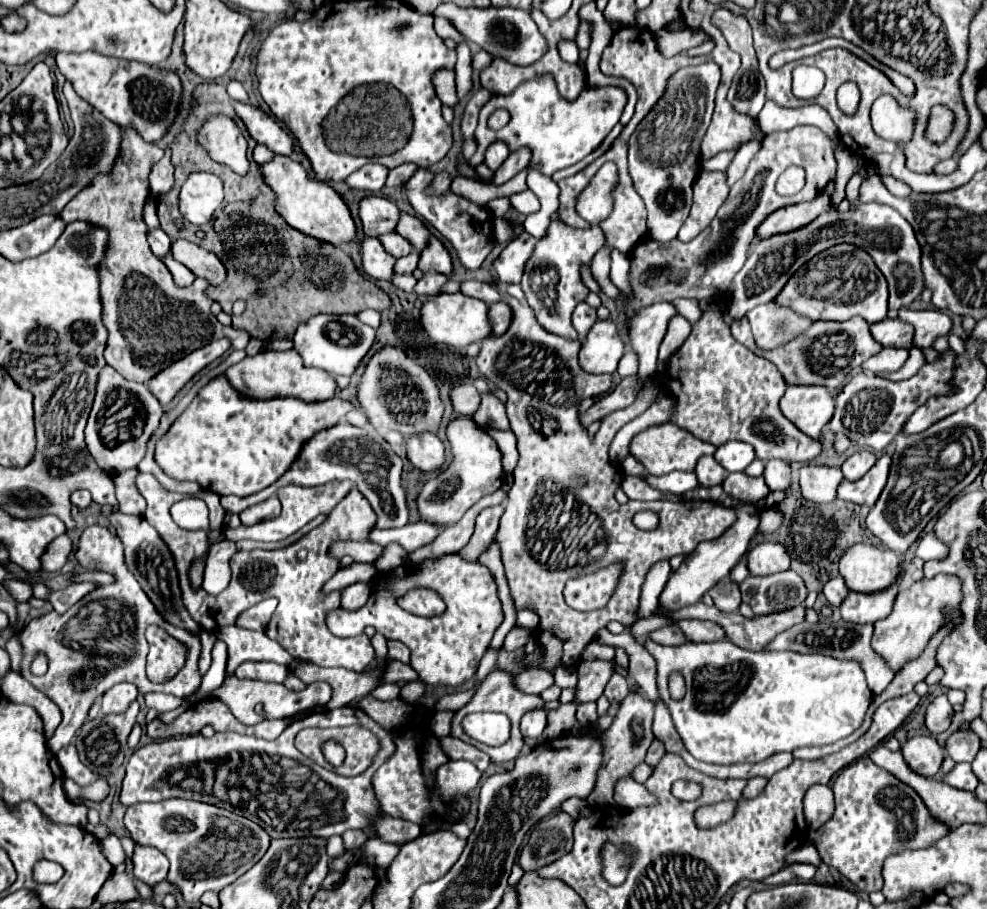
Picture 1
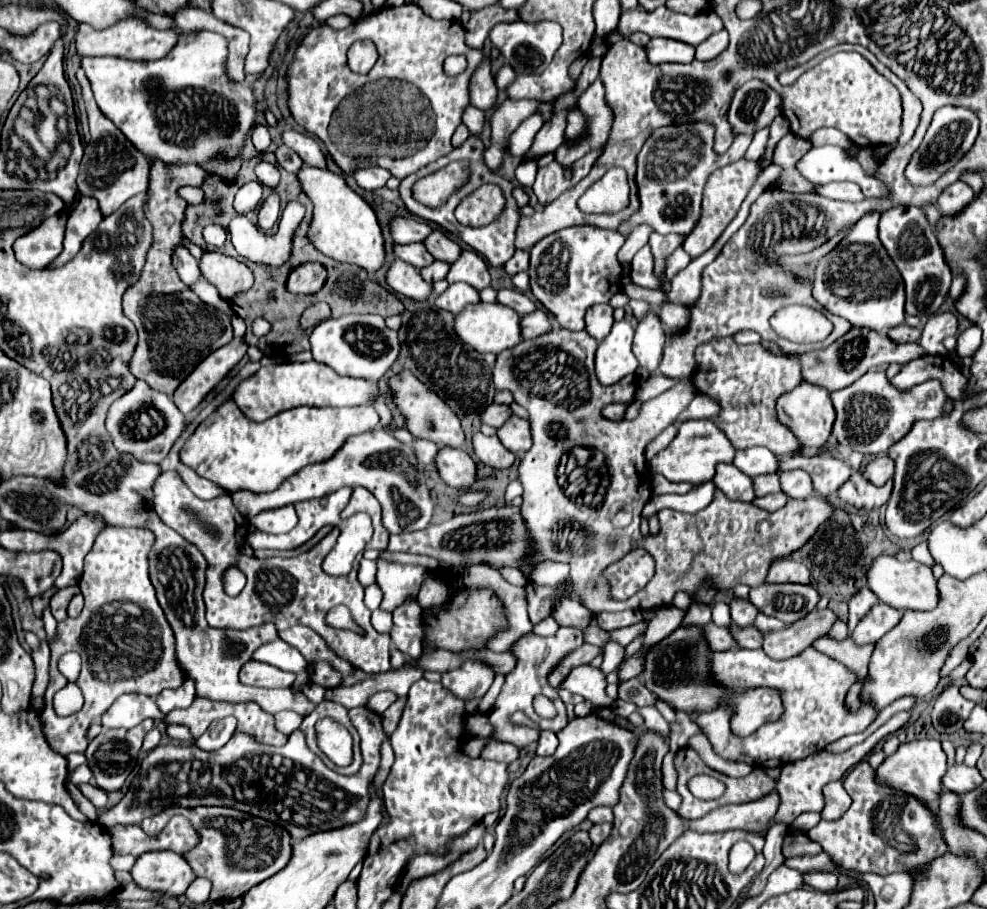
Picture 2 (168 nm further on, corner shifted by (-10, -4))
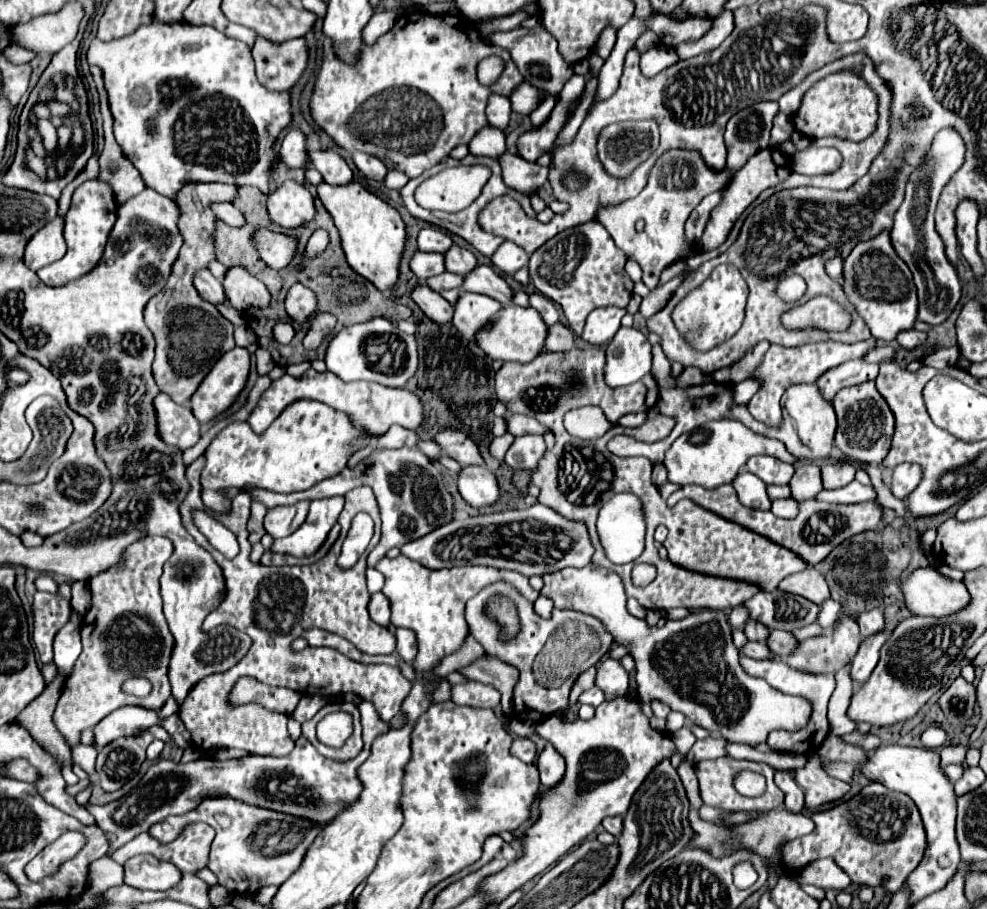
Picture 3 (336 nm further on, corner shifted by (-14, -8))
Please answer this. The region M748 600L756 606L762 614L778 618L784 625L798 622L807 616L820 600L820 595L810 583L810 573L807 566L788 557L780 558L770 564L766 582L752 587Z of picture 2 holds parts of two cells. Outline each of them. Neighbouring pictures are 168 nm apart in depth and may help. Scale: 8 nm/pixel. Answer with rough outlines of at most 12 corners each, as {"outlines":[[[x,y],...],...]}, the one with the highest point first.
{"outlines":[[[788,557],[770,564],[766,581],[809,584],[807,566]],[[811,583],[751,588],[748,600],[786,626],[815,609]]]}

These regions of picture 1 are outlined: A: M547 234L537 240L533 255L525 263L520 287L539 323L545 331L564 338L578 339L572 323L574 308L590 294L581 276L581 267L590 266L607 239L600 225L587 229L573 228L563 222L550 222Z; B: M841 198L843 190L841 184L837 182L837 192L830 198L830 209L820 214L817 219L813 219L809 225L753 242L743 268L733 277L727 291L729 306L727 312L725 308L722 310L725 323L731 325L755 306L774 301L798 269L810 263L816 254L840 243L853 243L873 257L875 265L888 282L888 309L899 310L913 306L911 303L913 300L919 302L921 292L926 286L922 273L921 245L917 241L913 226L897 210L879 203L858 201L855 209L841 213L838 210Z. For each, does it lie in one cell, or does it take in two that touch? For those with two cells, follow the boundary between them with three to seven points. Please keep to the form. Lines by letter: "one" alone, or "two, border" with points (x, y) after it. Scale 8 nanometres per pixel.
A: one
B: one

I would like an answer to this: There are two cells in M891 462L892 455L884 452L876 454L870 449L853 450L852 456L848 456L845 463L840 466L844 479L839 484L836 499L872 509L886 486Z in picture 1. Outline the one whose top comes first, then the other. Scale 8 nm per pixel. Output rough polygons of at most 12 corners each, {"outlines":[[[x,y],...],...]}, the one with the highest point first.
{"outlines":[[[853,450],[840,466],[844,479],[860,480],[879,454]],[[882,452],[857,481],[843,479],[836,499],[872,509],[889,476]]]}

